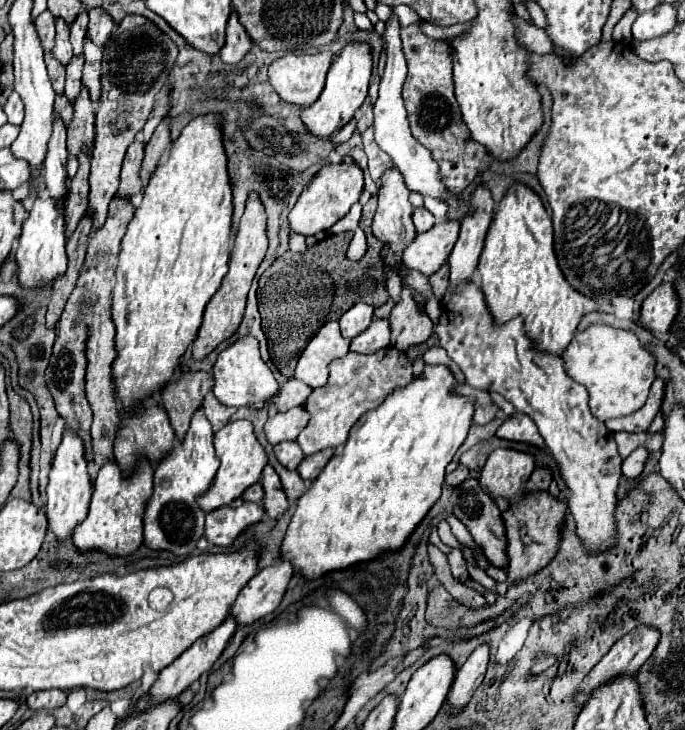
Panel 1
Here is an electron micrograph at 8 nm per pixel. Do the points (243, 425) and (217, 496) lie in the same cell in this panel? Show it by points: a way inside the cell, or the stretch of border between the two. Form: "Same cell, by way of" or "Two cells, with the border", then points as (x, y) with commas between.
Same cell, by way of (229, 470)

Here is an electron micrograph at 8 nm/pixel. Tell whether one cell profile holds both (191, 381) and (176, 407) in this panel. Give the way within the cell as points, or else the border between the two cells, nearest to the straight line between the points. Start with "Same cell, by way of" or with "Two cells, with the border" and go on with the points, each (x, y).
Same cell, by way of (176, 398)

